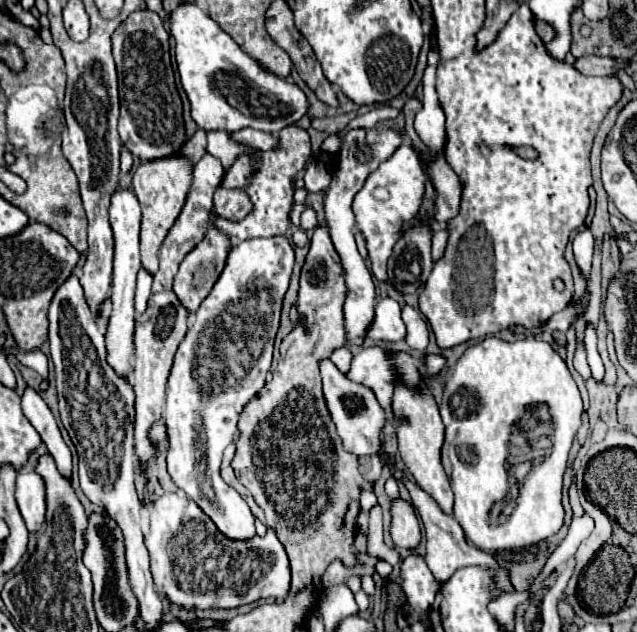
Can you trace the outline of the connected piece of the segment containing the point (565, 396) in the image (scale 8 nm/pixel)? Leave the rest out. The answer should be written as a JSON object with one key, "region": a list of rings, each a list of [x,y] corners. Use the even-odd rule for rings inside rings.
{"region":[[[486,337],[482,343],[468,347],[466,353],[456,361],[452,369],[452,377],[446,383],[444,397],[440,403],[440,415],[446,427],[446,441],[442,447],[442,465],[450,479],[454,491],[454,517],[462,525],[466,537],[482,551],[504,551],[504,549],[522,549],[536,545],[548,537],[552,537],[564,521],[562,509],[562,475],[566,469],[568,453],[576,431],[580,427],[580,413],[582,413],[582,399],[574,379],[570,377],[566,363],[560,355],[544,341],[534,337],[526,337],[520,341],[502,341],[496,337]],[[530,401],[542,401],[548,405],[550,415],[554,417],[554,445],[542,467],[538,467],[538,475],[532,475],[518,487],[518,497],[514,501],[514,509],[508,511],[500,509],[494,513],[494,507],[508,497],[510,477],[506,469],[508,445],[510,445],[510,425],[514,419],[522,417],[522,409],[530,405]]]}

